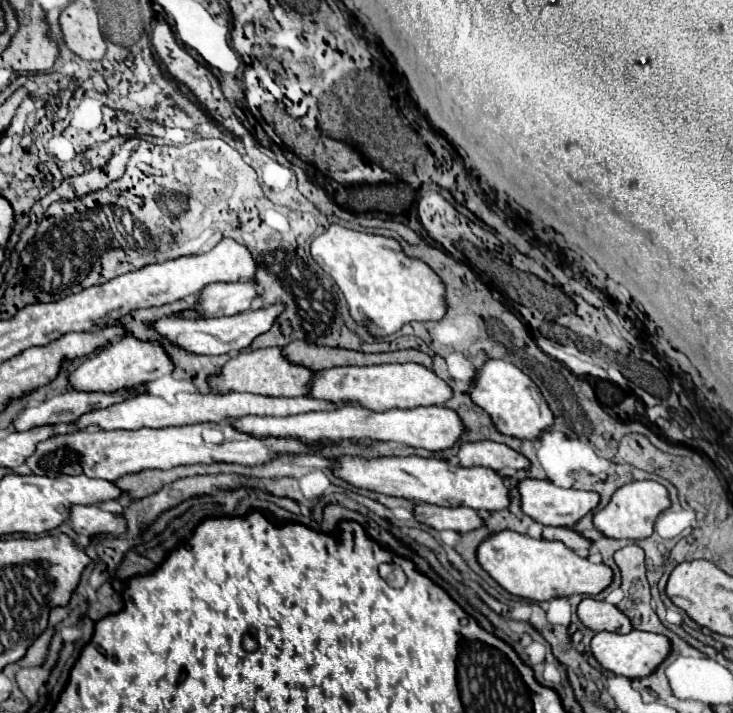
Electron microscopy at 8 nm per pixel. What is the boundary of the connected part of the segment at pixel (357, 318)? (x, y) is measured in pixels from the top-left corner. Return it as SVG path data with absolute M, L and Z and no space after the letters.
M332 224L312 240L310 256L342 290L354 322L364 326L374 338L390 336L408 322L440 320L446 314L444 286L440 286L438 274L432 274L424 262L408 258L392 238Z

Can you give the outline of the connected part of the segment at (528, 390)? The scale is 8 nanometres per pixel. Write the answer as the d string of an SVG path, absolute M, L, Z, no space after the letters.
M506 360L484 362L484 366L476 372L470 400L492 418L494 428L504 436L520 440L536 440L554 422L554 416L546 400L542 398L540 390L536 388L536 384L524 372L520 372L512 362Z

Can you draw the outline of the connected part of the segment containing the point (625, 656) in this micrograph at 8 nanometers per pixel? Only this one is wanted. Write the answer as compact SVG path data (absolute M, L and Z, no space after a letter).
M630 630L628 634L616 634L616 632L598 632L594 634L590 642L594 658L600 662L602 668L626 676L626 678L642 678L648 674L648 670L656 670L656 666L668 656L670 642L662 634L652 634L652 632L640 632L640 630Z

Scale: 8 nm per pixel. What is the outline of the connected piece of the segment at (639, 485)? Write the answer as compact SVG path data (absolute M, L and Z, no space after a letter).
M636 480L630 484L620 486L610 502L598 510L592 518L596 530L600 530L606 538L630 538L630 540L640 540L640 538L648 538L652 534L652 526L656 516L666 510L670 506L668 500L668 490L654 482L654 480Z

